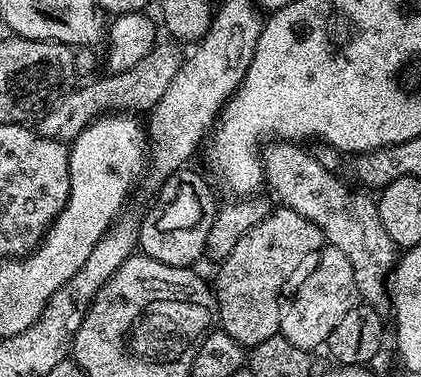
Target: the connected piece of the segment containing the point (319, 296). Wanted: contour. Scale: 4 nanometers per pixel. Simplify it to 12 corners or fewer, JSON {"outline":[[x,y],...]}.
{"outline":[[344,251],[318,266],[285,306],[280,336],[321,350],[360,301]]}

